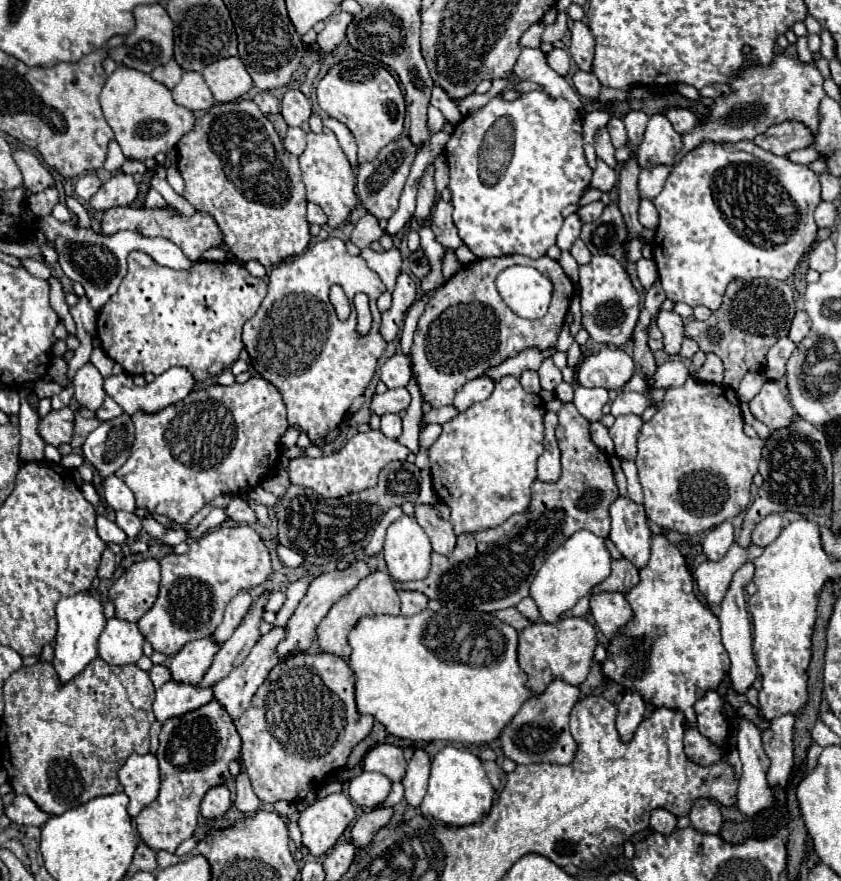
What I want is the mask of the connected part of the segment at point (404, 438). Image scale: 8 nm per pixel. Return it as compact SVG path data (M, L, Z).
M415 374L411 376L407 390L411 392L413 402L407 408L407 416L403 418L403 434L397 438L397 442L407 446L411 452L417 452L417 448L419 448L419 440L417 440L419 438L419 422L421 422L423 412L421 412L421 398L419 398L419 386L415 382Z

